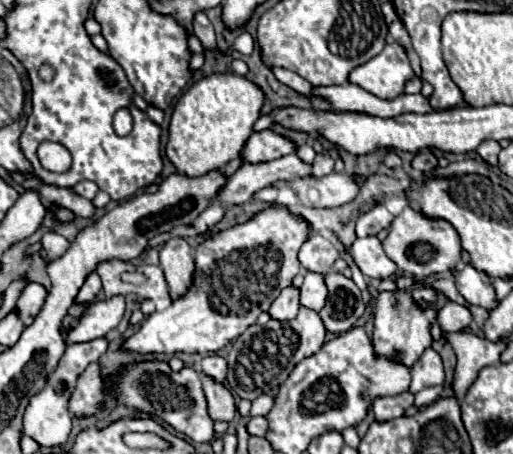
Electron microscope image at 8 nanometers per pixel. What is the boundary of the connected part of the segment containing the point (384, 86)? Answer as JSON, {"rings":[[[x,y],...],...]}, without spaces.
{"rings":[[[396,40],[386,44],[384,50],[370,62],[358,66],[350,74],[350,82],[372,92],[378,98],[392,100],[404,92],[408,80],[414,78],[406,48]]]}

